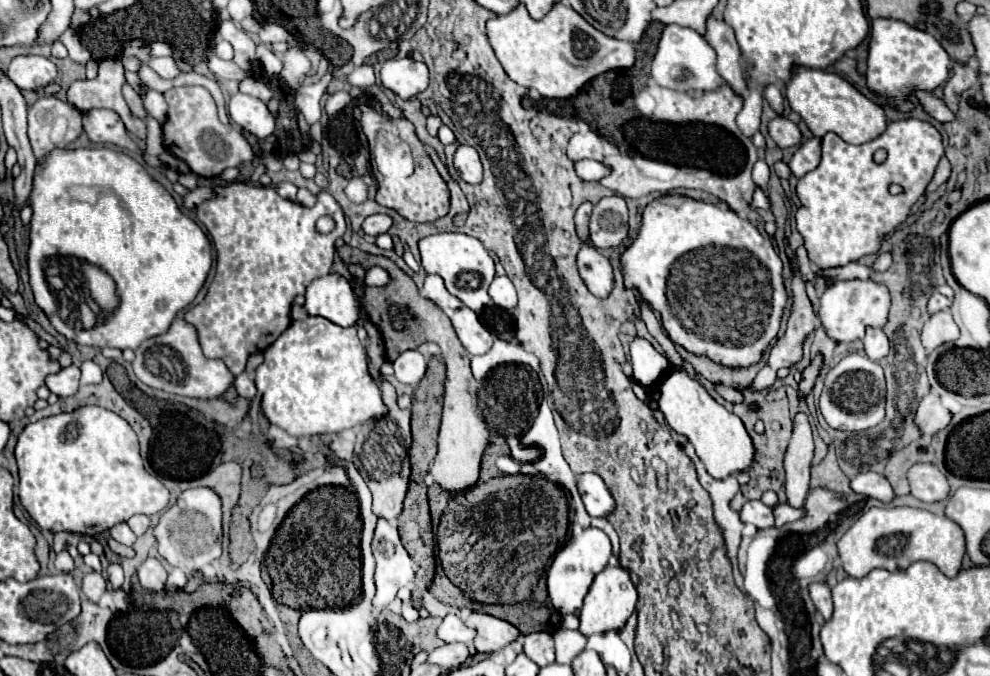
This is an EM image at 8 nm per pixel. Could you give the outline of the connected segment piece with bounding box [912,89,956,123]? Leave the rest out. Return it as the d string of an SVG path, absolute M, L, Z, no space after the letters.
M914 89L912 91L912 97L916 97L924 109L926 115L930 115L932 119L940 121L940 123L950 123L956 119L956 115L946 107L946 103L942 99L938 99L934 93L930 91L920 91L920 89Z

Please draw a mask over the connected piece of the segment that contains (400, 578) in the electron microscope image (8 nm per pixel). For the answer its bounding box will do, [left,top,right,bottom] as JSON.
[372,519,414,607]

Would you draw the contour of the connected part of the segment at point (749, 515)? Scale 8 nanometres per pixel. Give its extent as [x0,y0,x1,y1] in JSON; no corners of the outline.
[740,501,774,529]

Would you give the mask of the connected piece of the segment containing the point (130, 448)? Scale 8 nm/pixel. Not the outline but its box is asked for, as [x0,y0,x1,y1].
[14,407,170,537]

